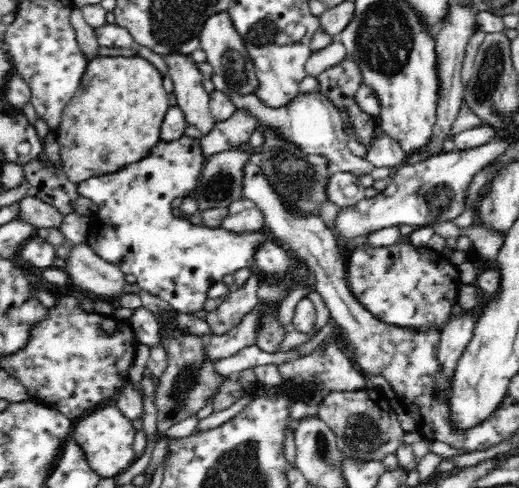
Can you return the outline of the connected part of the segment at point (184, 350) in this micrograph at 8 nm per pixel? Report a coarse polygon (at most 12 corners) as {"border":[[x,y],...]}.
{"border":[[154,314],[168,367],[156,378],[156,436],[203,410],[225,376],[207,336]]}

